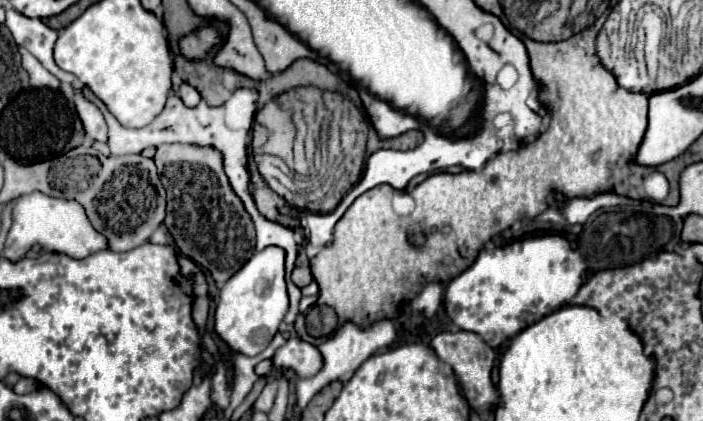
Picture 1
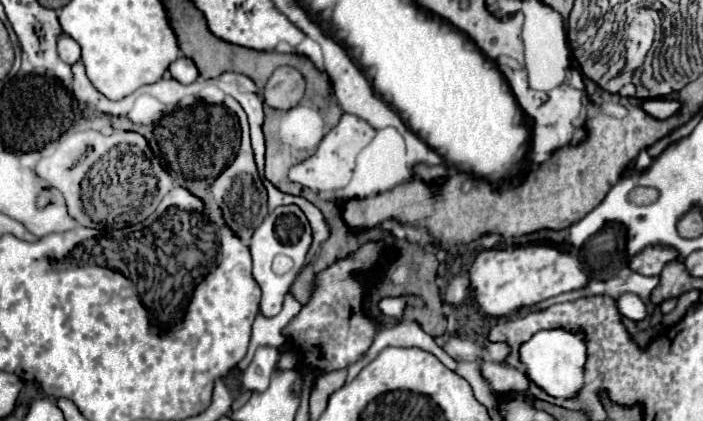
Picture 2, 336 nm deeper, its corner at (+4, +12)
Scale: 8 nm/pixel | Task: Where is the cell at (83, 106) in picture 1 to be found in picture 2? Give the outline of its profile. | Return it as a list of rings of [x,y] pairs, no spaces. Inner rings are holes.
[[[60,34],[58,36],[58,56],[66,62],[66,64],[74,64],[80,60],[80,46],[76,44],[76,40],[72,40],[68,34]]]

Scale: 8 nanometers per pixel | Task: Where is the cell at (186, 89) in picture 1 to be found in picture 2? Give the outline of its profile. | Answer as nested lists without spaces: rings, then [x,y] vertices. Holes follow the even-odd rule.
[[[186,56],[174,60],[174,62],[170,64],[170,72],[172,72],[172,76],[174,76],[178,82],[182,82],[182,84],[190,84],[190,82],[198,80],[198,68],[196,68],[194,62],[192,62],[190,58],[186,58]]]

